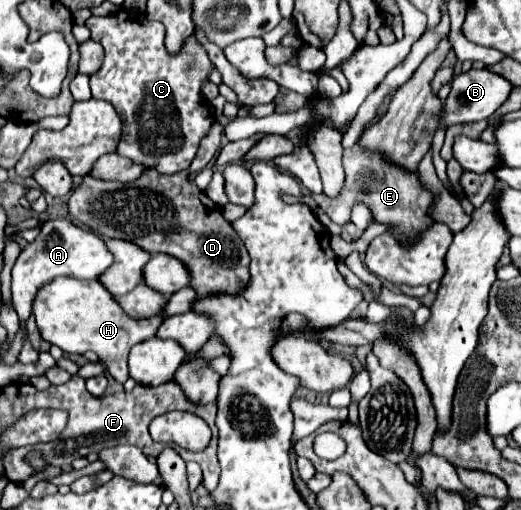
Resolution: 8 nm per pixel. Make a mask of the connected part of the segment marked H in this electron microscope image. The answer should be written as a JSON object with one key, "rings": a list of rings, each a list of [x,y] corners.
{"rings":[[[55,278],[43,286],[33,302],[33,314],[41,336],[59,346],[67,354],[82,355],[93,351],[105,364],[107,372],[117,380],[125,382],[129,378],[127,354],[129,350],[149,338],[155,338],[161,324],[159,316],[153,318],[131,318],[117,304],[115,296],[103,288],[99,280],[75,280],[75,278]]]}

